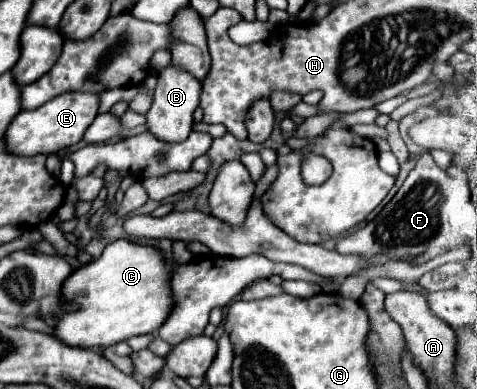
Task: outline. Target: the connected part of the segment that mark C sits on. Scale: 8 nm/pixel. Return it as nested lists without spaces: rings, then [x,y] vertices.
[[[128,240],[110,242],[104,248],[100,258],[92,260],[86,266],[80,266],[64,280],[62,290],[60,290],[60,298],[68,304],[74,304],[76,310],[64,312],[62,316],[58,316],[58,322],[52,330],[52,336],[58,338],[60,342],[64,342],[66,346],[104,350],[104,348],[110,348],[118,342],[132,338],[132,336],[156,332],[172,308],[172,292],[170,292],[170,284],[168,284],[170,272],[172,272],[172,268],[164,262],[162,252],[158,248],[132,244]]]

